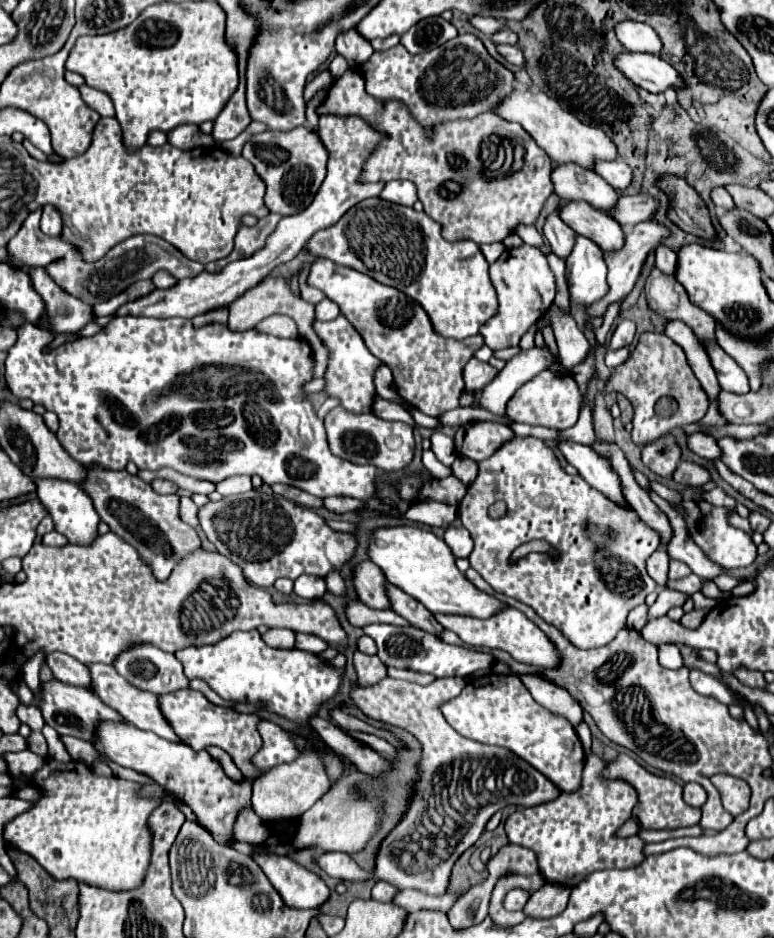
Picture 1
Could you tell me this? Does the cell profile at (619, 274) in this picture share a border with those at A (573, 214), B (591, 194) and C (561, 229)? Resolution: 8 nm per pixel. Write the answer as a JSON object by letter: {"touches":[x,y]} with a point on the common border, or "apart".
{"A":{"touches":[618,248]},"B":"apart","C":"apart"}

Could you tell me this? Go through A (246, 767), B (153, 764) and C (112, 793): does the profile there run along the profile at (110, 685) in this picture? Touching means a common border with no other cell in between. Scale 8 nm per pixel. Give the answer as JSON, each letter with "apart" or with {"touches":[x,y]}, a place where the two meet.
{"A":{"touches":[167,720]},"B":{"touches":[150,731]},"C":"apart"}

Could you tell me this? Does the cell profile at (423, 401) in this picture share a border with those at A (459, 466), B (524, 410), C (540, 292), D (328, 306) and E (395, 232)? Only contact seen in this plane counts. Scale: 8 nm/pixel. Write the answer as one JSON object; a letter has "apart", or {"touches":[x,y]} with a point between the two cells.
{"A":"apart","B":"apart","C":{"touches":[482,337]},"D":{"touches":[335,304]},"E":{"touches":[401,292]}}

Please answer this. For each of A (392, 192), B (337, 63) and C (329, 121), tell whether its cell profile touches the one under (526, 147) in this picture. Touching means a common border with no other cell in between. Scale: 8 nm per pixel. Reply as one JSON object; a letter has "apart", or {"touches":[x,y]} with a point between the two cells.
{"A":{"touches":[407,180]},"B":{"touches":[341,75]},"C":{"touches":[373,149]}}

